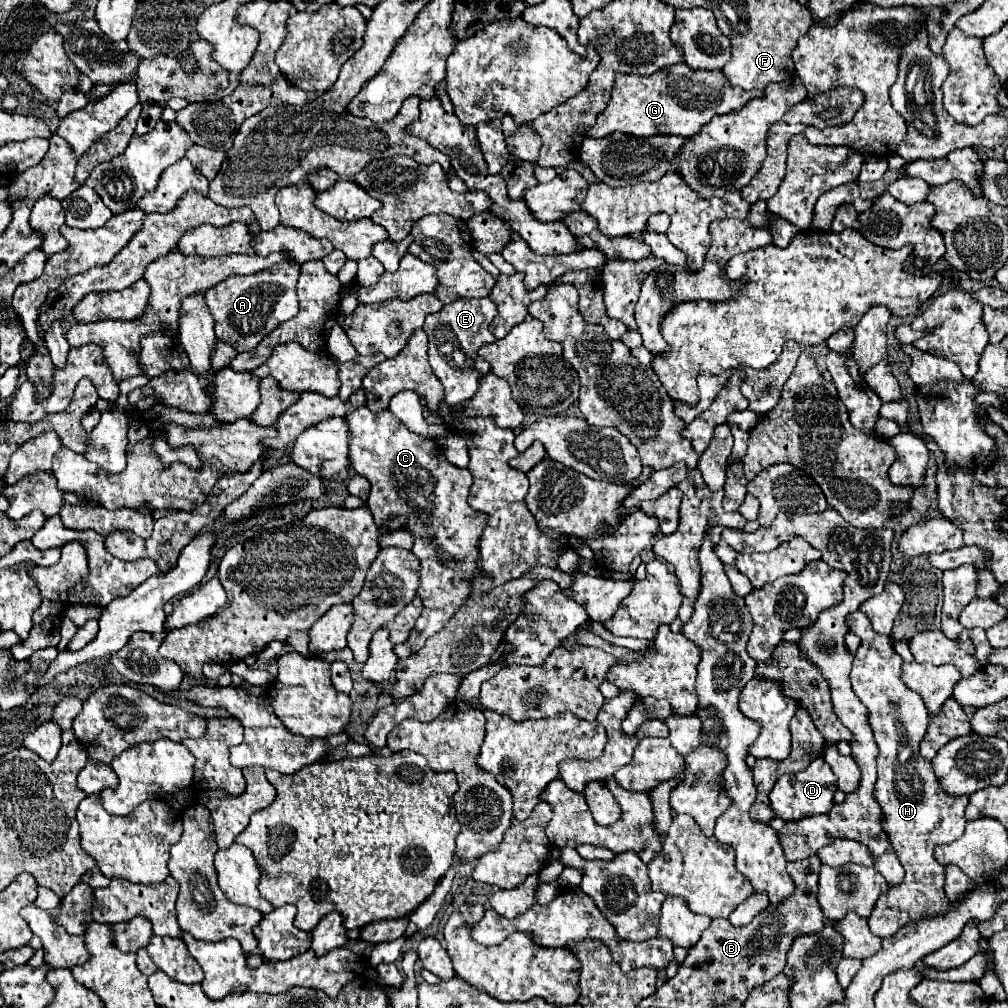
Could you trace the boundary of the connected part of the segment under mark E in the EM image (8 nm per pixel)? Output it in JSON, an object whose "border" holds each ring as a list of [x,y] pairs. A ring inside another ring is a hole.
{"border":[[[454,299],[444,305],[438,313],[426,315],[424,331],[428,335],[428,359],[432,371],[444,385],[446,401],[450,407],[458,409],[464,401],[468,401],[478,387],[478,377],[490,371],[490,363],[478,355],[478,349],[484,343],[494,343],[496,337],[488,331],[492,319],[496,317],[496,305],[486,299]]]}

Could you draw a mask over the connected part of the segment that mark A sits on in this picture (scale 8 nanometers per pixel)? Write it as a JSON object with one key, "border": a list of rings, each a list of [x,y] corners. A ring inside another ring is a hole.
{"border":[[[280,263],[272,271],[260,271],[246,277],[228,277],[212,287],[204,299],[208,311],[216,321],[216,337],[222,343],[230,343],[238,353],[252,351],[272,329],[298,315],[296,279],[300,273],[298,263]]]}

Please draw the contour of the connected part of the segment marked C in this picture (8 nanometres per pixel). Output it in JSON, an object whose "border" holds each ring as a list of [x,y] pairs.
{"border":[[[360,407],[352,413],[348,413],[346,421],[348,421],[350,433],[352,433],[350,463],[352,463],[354,471],[358,475],[366,477],[372,485],[366,505],[372,511],[376,525],[382,529],[384,521],[404,517],[406,523],[402,529],[414,537],[414,547],[410,551],[420,559],[420,567],[422,567],[418,595],[422,597],[424,611],[422,611],[420,619],[416,621],[416,627],[412,629],[406,643],[410,645],[412,655],[416,655],[424,647],[426,639],[436,635],[438,631],[442,631],[446,627],[446,621],[466,603],[466,599],[472,591],[472,583],[478,577],[476,573],[480,573],[480,565],[478,565],[480,543],[478,541],[482,537],[484,527],[488,525],[488,515],[482,511],[474,511],[468,505],[466,499],[468,499],[468,491],[472,485],[472,475],[468,469],[460,469],[456,465],[452,465],[446,459],[438,441],[408,431],[408,427],[404,427],[404,423],[400,423],[396,419],[396,415],[392,415],[388,409],[374,413],[368,407]]]}

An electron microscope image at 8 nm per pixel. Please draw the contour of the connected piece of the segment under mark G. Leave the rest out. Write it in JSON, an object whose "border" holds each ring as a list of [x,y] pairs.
{"border":[[[678,63],[656,71],[654,75],[624,75],[616,73],[614,87],[610,91],[610,101],[602,113],[598,113],[596,123],[584,133],[588,137],[606,137],[614,131],[622,131],[636,137],[654,135],[682,135],[692,137],[704,125],[710,123],[714,115],[724,115],[746,105],[746,97],[762,95],[762,91],[740,91],[738,87],[728,87],[722,71],[690,69],[686,63]]]}

